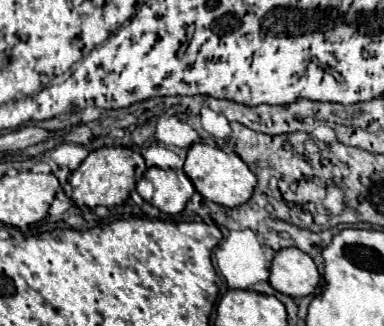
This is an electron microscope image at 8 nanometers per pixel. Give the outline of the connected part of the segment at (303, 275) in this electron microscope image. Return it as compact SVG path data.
M280 249L270 267L270 285L290 297L310 295L320 281L314 261L300 249Z

